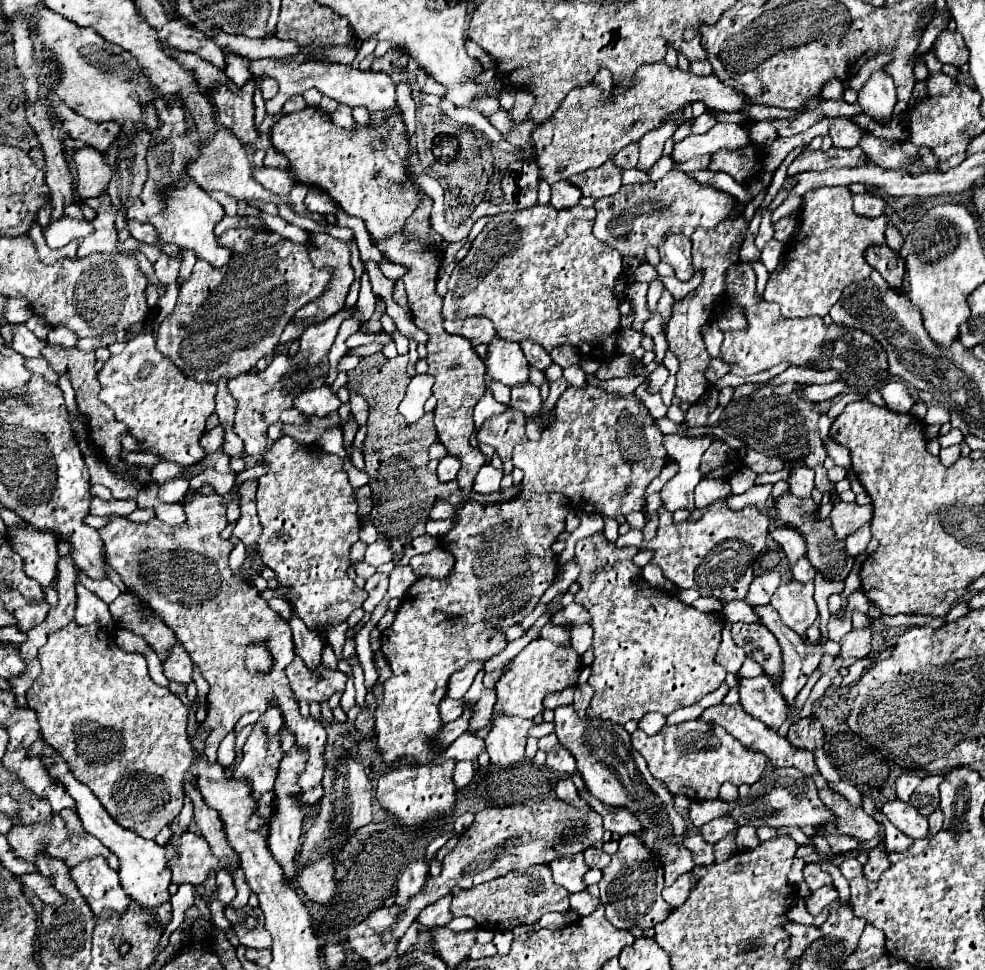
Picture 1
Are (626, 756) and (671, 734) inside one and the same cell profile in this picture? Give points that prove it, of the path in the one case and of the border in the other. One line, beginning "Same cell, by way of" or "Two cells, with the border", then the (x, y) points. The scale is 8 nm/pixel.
Two cells, with the border (631, 736), (634, 749), (646, 760), (650, 773), (656, 779), (663, 781), (670, 790), (670, 793), (675, 796)

